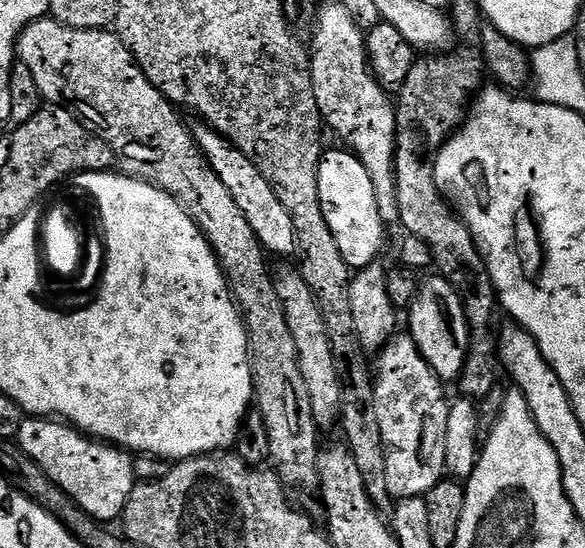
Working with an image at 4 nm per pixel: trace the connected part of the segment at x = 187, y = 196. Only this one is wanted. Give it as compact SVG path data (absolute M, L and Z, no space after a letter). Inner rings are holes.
M45 17L37 23L30 24L21 33L16 40L16 53L19 62L24 63L26 69L30 69L30 73L34 75L41 100L45 104L66 109L91 135L97 135L102 142L110 145L110 149L117 157L136 163L130 168L135 178L143 179L145 183L152 183L158 189L170 193L170 197L177 199L184 212L200 226L204 238L216 252L216 259L220 262L220 268L228 281L228 290L232 292L232 297L236 300L236 306L240 308L240 315L244 319L244 328L248 334L248 357L252 361L254 407L265 422L271 466L280 476L280 482L289 488L297 487L300 491L315 492L320 485L320 470L317 469L316 462L322 447L321 444L316 444L318 428L314 421L306 381L302 381L302 369L298 365L294 337L290 333L290 325L286 325L282 301L278 301L276 280L270 271L268 275L269 260L254 229L250 229L250 221L246 221L242 209L234 205L230 189L226 189L218 173L210 169L208 160L200 151L191 130L187 126L184 128L179 115L181 112L144 76L136 63L136 58L128 52L128 46L111 30L74 29L64 23L57 23L51 17Z

